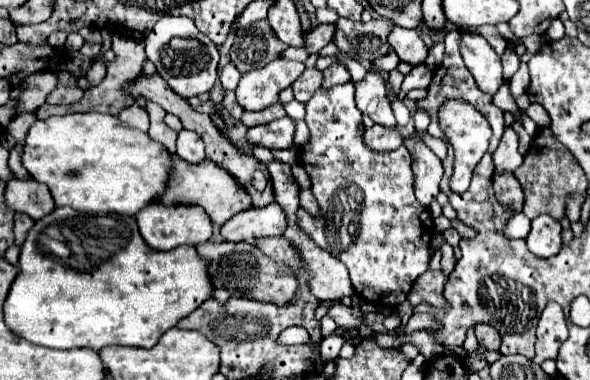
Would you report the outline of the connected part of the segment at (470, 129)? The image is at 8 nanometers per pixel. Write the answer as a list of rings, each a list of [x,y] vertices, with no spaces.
[[[455,98],[451,102],[441,104],[437,114],[439,114],[439,126],[443,132],[450,134],[448,138],[454,150],[455,160],[453,174],[449,178],[449,186],[451,186],[451,192],[459,194],[469,188],[473,168],[481,160],[481,156],[487,152],[487,146],[491,140],[491,126],[483,118],[483,114],[479,114],[479,110],[475,110],[469,102],[463,102],[463,98]]]

